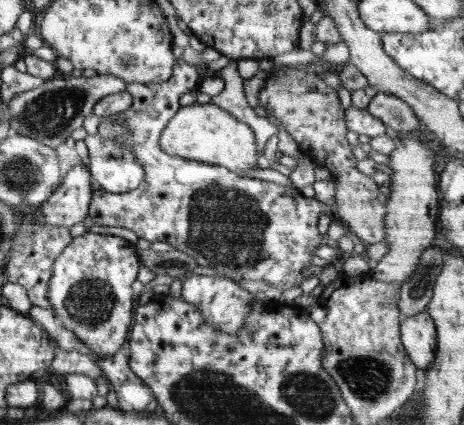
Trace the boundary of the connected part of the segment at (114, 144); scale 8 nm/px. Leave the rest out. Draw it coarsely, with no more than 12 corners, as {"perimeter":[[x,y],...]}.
{"perimeter":[[103,120],[85,143],[94,181],[110,194],[140,187],[145,169]]}

